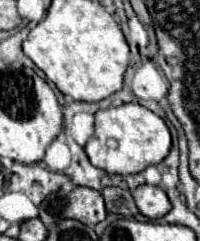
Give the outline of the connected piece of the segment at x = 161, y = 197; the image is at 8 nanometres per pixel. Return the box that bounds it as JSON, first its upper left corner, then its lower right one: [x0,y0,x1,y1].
[134,185,172,219]

